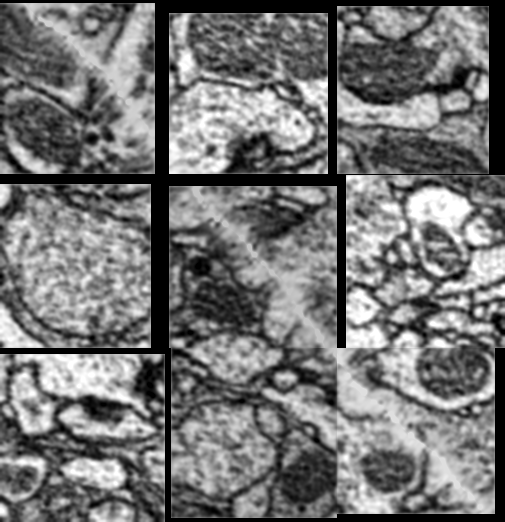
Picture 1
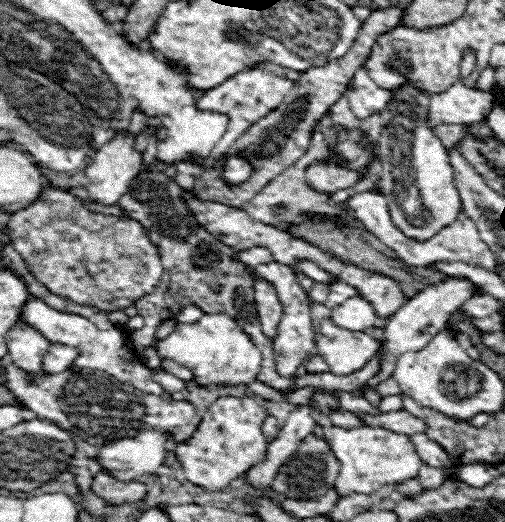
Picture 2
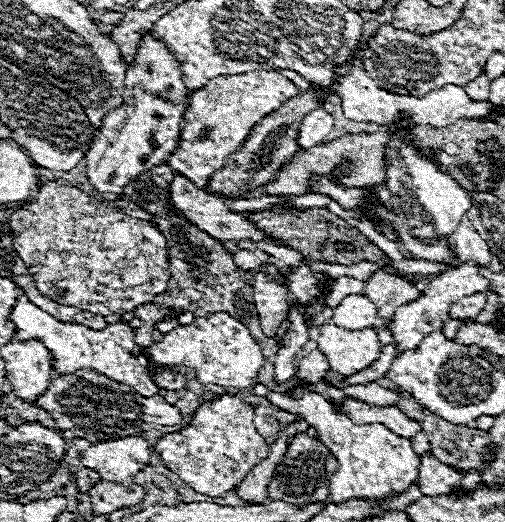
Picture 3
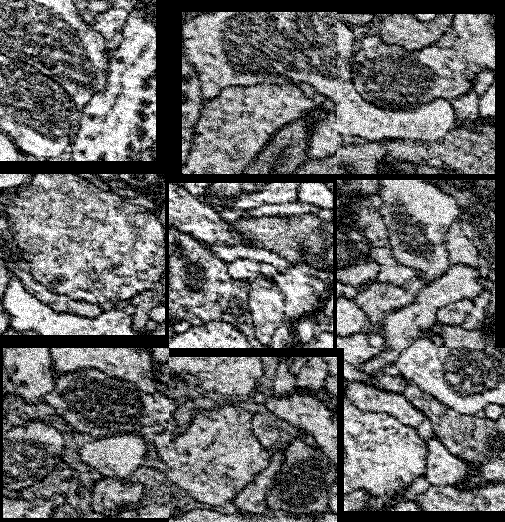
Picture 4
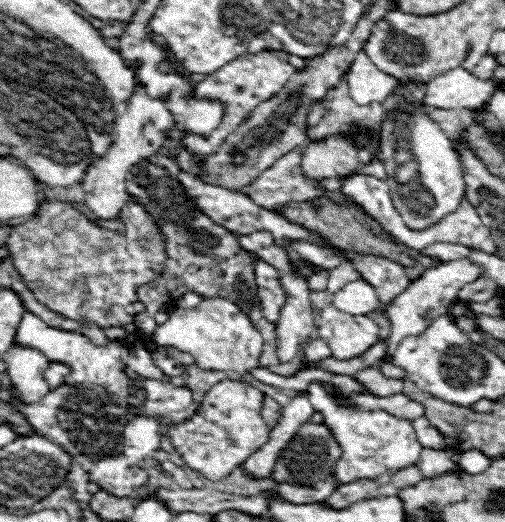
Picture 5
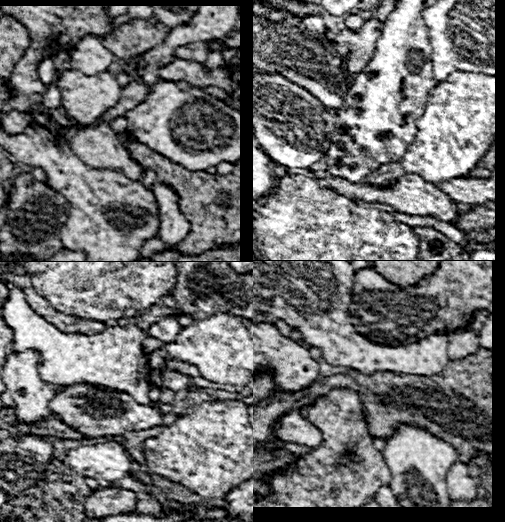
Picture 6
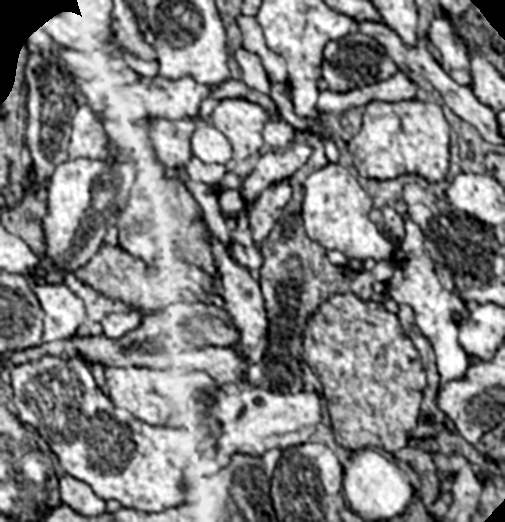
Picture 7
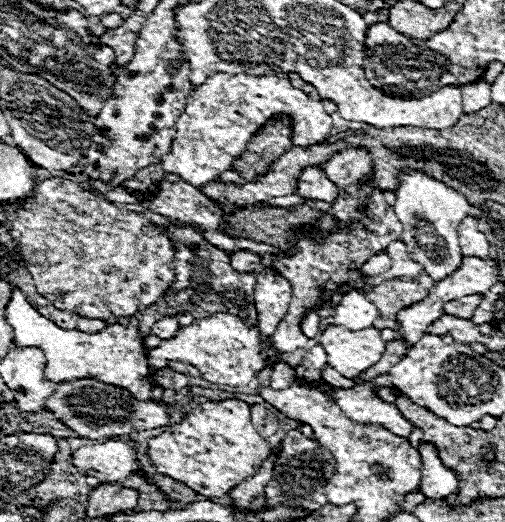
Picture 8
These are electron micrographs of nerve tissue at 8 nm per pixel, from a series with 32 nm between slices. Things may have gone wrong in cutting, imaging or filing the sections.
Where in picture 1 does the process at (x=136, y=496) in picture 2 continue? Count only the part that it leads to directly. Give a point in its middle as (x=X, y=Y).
(x=108, y=513)

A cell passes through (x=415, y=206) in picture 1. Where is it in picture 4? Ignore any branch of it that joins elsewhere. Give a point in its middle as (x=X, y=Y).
(x=418, y=214)

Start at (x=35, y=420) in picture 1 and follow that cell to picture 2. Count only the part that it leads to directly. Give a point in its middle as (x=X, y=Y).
(x=29, y=346)

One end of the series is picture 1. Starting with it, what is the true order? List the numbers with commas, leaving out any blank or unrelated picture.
1, 6, 8, 4, 3, 7, 5, 2

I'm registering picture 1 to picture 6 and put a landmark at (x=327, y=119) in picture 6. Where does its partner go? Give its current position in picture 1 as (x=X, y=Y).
(x=77, y=129)

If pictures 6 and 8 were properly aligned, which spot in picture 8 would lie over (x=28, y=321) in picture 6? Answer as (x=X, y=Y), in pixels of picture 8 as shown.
(x=28, y=321)

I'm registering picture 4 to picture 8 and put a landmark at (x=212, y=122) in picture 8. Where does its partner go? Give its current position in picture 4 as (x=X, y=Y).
(x=225, y=133)

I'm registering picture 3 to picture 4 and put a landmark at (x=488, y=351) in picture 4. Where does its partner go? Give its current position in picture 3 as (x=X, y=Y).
(x=481, y=362)

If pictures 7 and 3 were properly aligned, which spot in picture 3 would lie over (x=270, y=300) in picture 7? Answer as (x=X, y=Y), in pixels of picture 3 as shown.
(x=206, y=240)

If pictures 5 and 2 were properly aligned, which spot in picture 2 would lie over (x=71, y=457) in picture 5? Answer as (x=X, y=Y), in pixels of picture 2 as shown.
(x=72, y=442)

